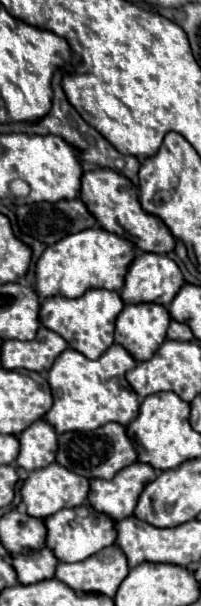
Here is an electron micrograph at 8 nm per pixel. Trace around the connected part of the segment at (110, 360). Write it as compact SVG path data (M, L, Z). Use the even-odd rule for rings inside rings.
M112 344L98 360L90 360L78 350L66 348L48 372L48 384L52 388L54 404L46 412L44 420L62 432L88 432L102 424L116 422L128 426L140 408L140 398L126 382L126 372L136 366L136 360L120 346Z

